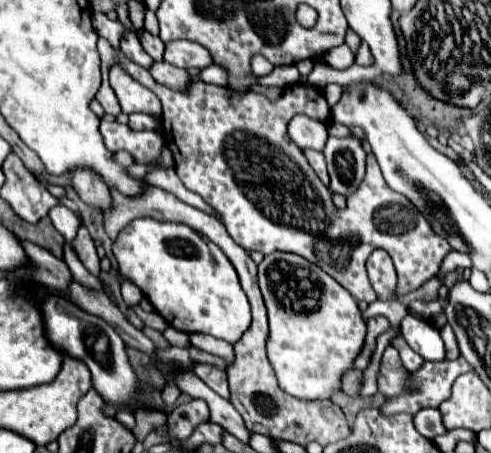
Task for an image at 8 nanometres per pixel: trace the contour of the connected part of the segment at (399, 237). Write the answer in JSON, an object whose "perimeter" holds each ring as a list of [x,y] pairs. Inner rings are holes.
{"perimeter":[[[99,39],[97,49],[101,55],[101,73],[103,73],[103,83],[97,93],[97,101],[101,103],[105,113],[111,113],[115,117],[121,113],[119,101],[109,87],[109,79],[107,79],[109,69],[113,65],[121,65],[135,81],[143,83],[153,93],[157,93],[157,97],[163,103],[163,117],[161,117],[163,133],[165,133],[163,139],[173,153],[175,171],[179,179],[189,191],[199,193],[221,215],[229,235],[243,249],[261,251],[263,255],[269,255],[273,251],[287,251],[287,253],[301,255],[307,261],[321,267],[345,289],[349,289],[355,299],[367,301],[367,303],[377,301],[377,293],[373,293],[373,287],[369,285],[369,279],[365,273],[365,261],[375,247],[385,249],[397,267],[395,295],[405,295],[413,289],[419,289],[425,281],[435,277],[441,269],[441,261],[445,259],[445,255],[453,251],[453,247],[449,245],[449,241],[445,241],[445,237],[437,237],[437,233],[433,233],[429,221],[425,221],[421,211],[407,197],[387,187],[373,153],[367,155],[365,179],[361,181],[357,191],[349,195],[349,205],[345,209],[337,209],[333,205],[331,189],[319,181],[319,177],[309,167],[303,151],[291,141],[287,133],[287,123],[297,113],[309,115],[321,123],[329,123],[331,109],[319,87],[295,83],[285,87],[275,101],[267,99],[263,93],[245,93],[245,95],[229,93],[225,87],[209,85],[199,79],[191,81],[185,91],[179,91],[179,89],[171,89],[167,85],[157,83],[147,69],[133,65],[133,61],[129,61],[121,51],[113,49],[109,41]]]}

